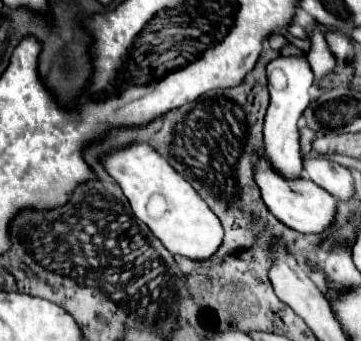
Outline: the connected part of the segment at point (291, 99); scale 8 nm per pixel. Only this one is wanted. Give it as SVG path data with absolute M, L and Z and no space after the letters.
M278 56L276 60L272 60L268 64L270 106L268 106L266 118L264 118L266 154L268 154L272 168L290 180L302 178L302 174L304 174L302 154L300 154L300 144L298 144L298 120L312 98L312 90L310 90L312 82L314 82L314 74L312 74L306 58Z

